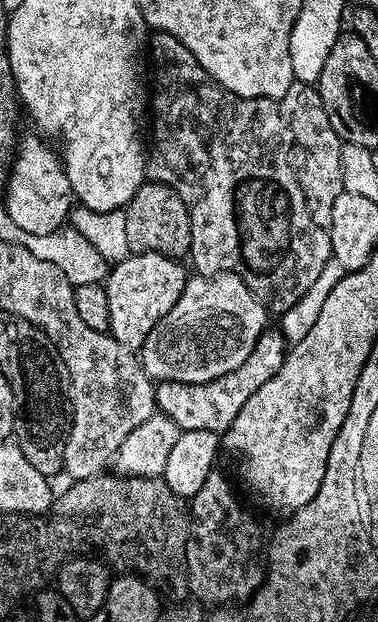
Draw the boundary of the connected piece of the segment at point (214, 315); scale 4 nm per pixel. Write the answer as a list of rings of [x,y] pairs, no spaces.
[[[223,273],[220,275],[199,275],[187,278],[184,293],[180,301],[168,309],[168,313],[148,333],[144,345],[140,348],[140,362],[144,373],[151,381],[180,381],[181,383],[203,383],[232,369],[240,369],[241,363],[252,353],[256,341],[267,330],[268,312],[262,302],[248,289],[248,285],[239,275]]]

